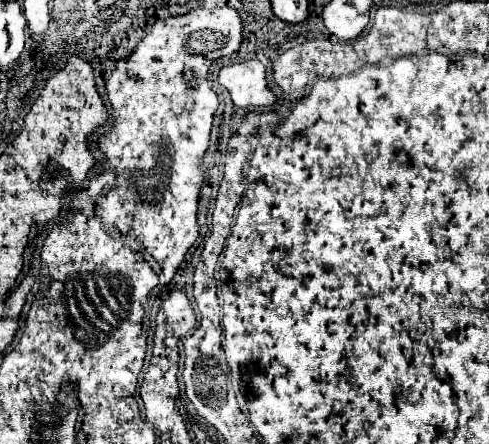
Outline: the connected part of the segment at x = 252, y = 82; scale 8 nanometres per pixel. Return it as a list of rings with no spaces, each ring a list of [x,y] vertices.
[[[260,60],[224,66],[218,74],[218,82],[230,92],[234,106],[247,112],[250,108],[266,108],[276,102],[276,96],[266,84],[266,72],[260,70]]]

